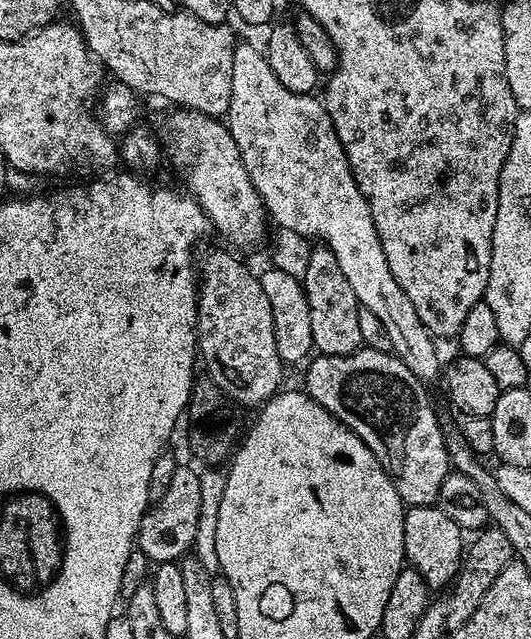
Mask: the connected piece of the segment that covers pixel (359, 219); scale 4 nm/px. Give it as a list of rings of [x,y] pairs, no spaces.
[[[239,41],[232,56],[232,96],[230,107],[226,109],[224,121],[230,128],[232,140],[240,148],[240,156],[256,192],[262,198],[269,221],[302,238],[318,238],[336,256],[340,269],[344,272],[352,292],[356,292],[361,306],[368,308],[388,328],[392,340],[392,351],[423,384],[430,384],[434,377],[439,377],[438,350],[436,339],[425,324],[416,316],[412,300],[396,284],[392,268],[384,256],[376,224],[372,220],[370,205],[360,192],[356,180],[350,171],[344,148],[334,131],[332,120],[328,116],[323,99],[314,94],[297,94],[288,92],[272,72],[265,53],[250,42]]]

